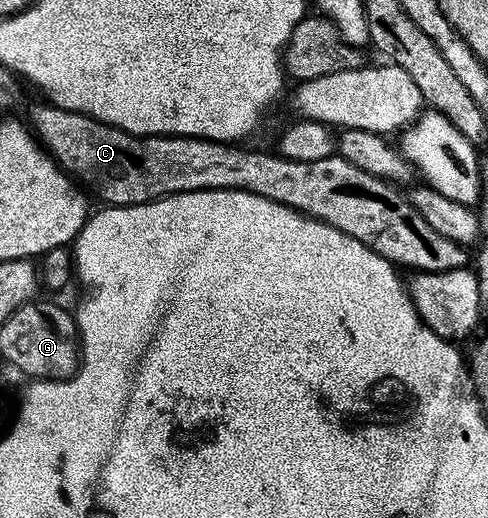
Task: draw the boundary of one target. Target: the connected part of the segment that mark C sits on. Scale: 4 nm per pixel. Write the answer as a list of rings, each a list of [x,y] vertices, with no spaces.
[[[43,102],[32,112],[30,128],[45,152],[56,162],[57,168],[68,173],[93,197],[104,200],[105,205],[126,208],[129,204],[148,204],[151,200],[161,200],[163,196],[176,196],[180,192],[205,192],[222,188],[240,188],[250,194],[258,194],[302,212],[322,224],[337,228],[342,234],[365,244],[374,254],[386,258],[394,266],[417,272],[445,272],[465,267],[469,263],[461,245],[442,238],[422,219],[422,214],[414,210],[407,195],[397,190],[389,181],[374,178],[366,170],[346,162],[339,154],[318,158],[318,162],[294,162],[284,156],[268,152],[247,152],[244,146],[233,146],[219,140],[199,140],[193,136],[135,136],[121,128],[103,124],[101,120],[86,114],[58,108],[51,102]]]

